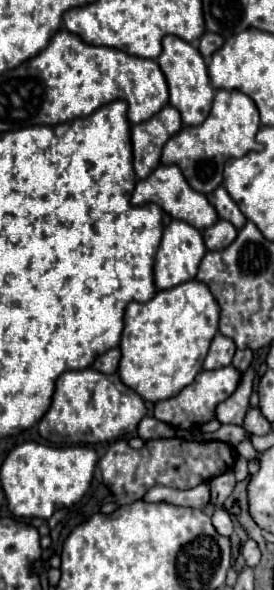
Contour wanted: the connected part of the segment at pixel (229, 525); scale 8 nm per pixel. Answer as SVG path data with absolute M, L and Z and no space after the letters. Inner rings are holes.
M215 510L211 514L211 520L213 520L213 526L219 534L223 534L225 538L229 538L233 534L233 520L229 516L227 510Z

